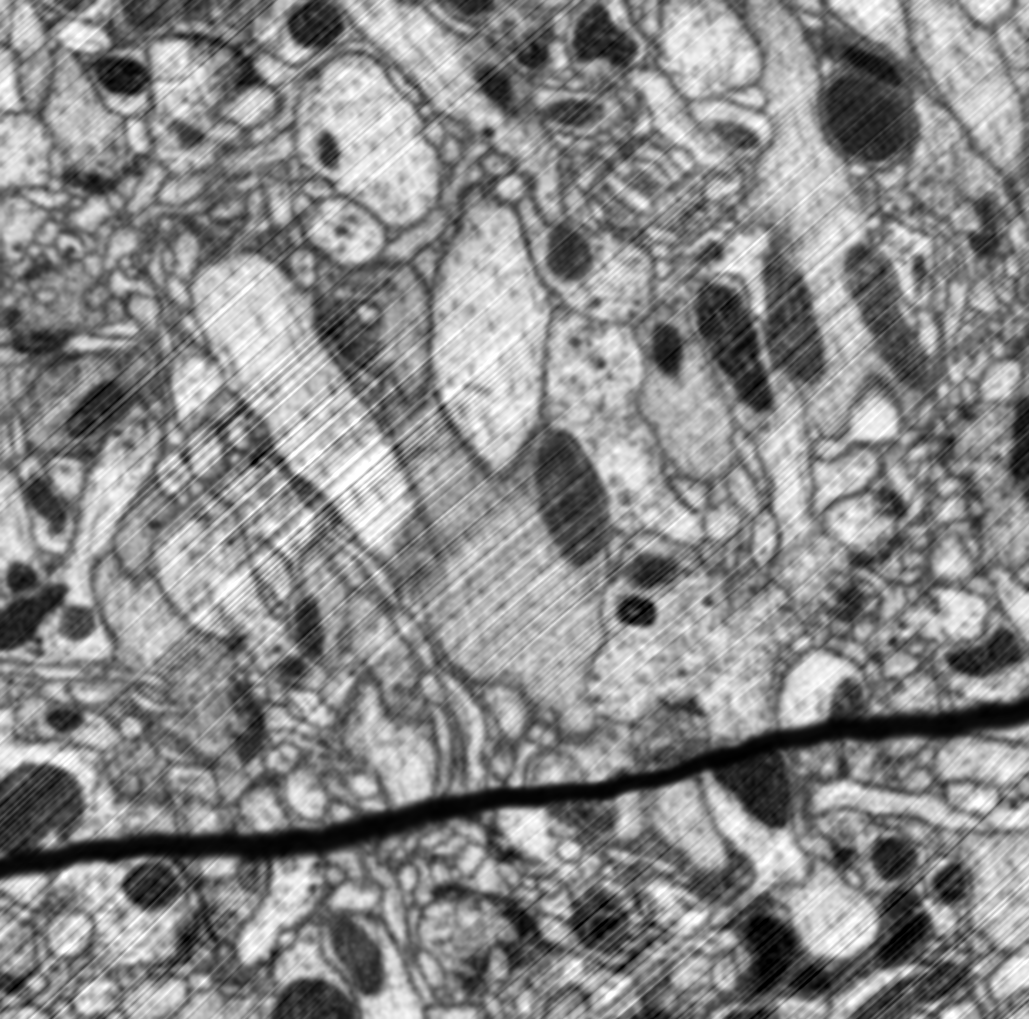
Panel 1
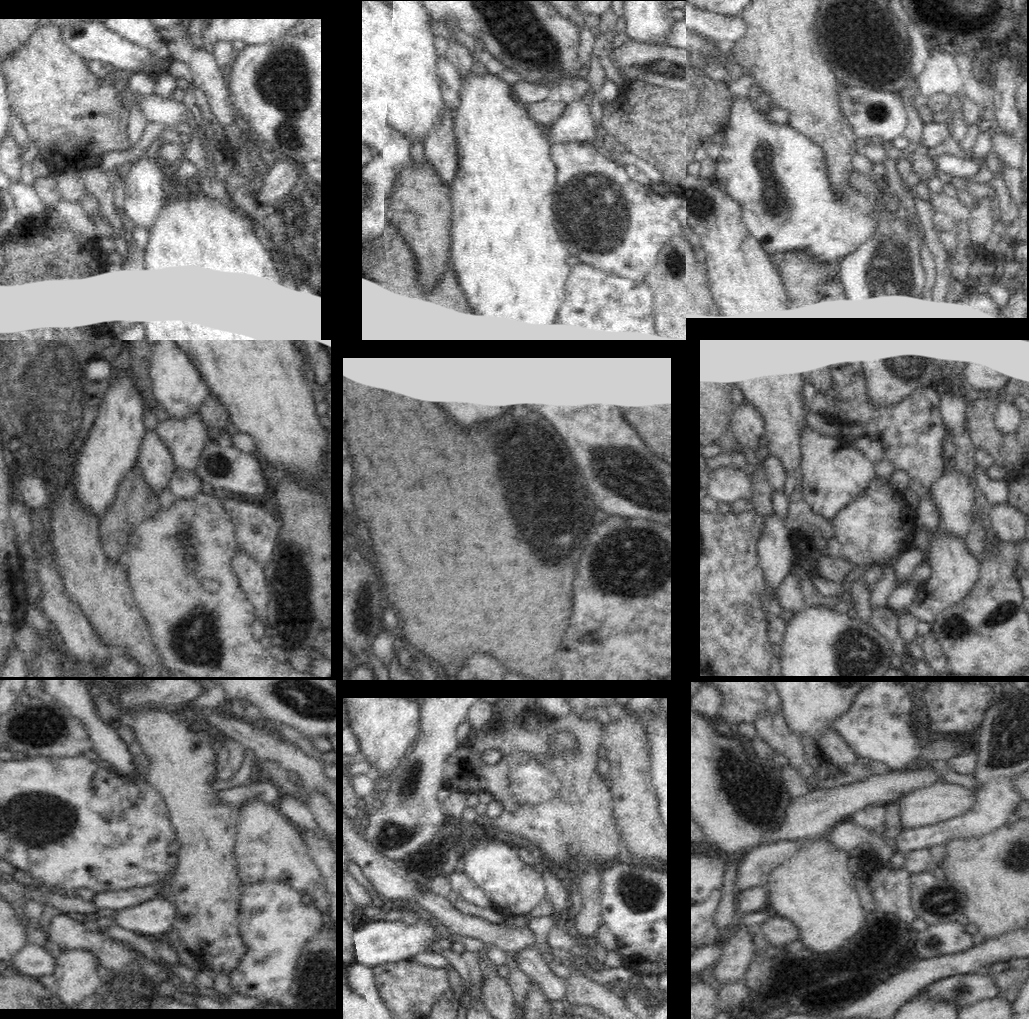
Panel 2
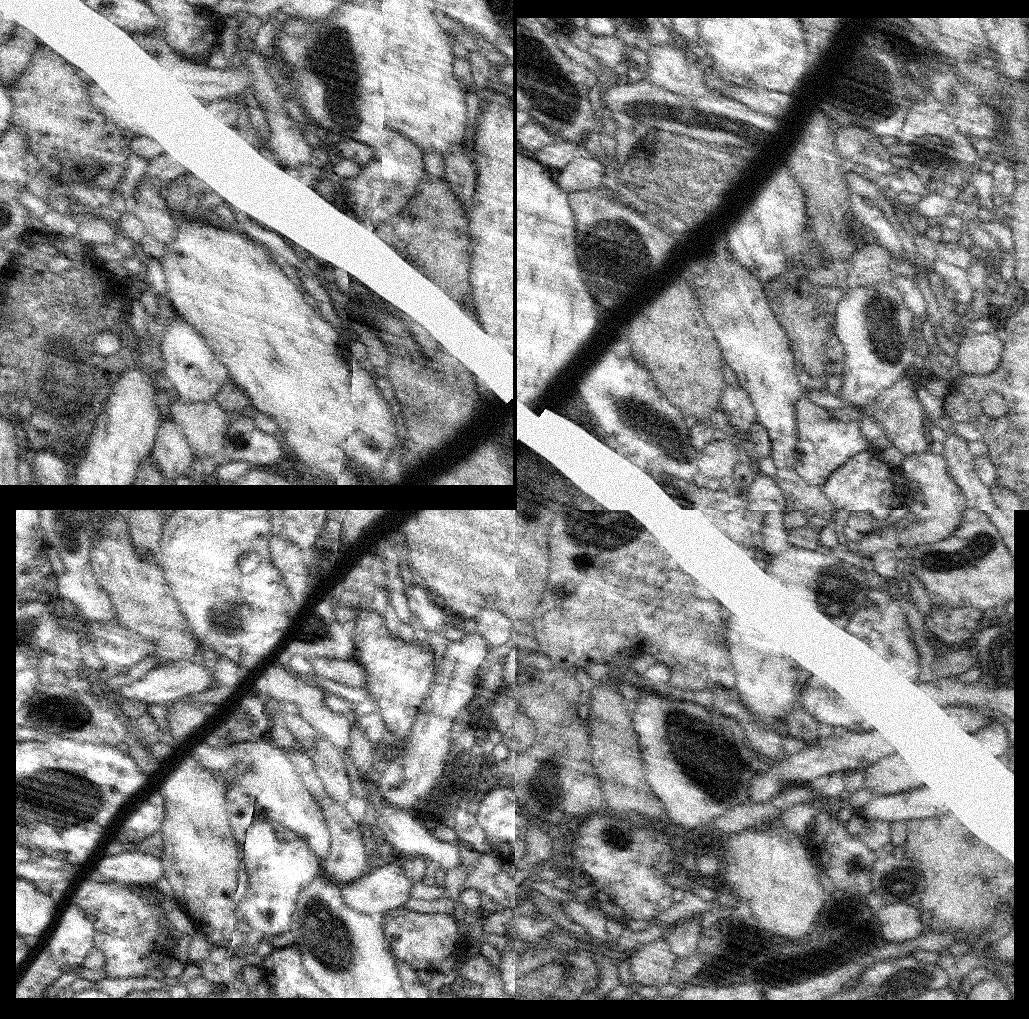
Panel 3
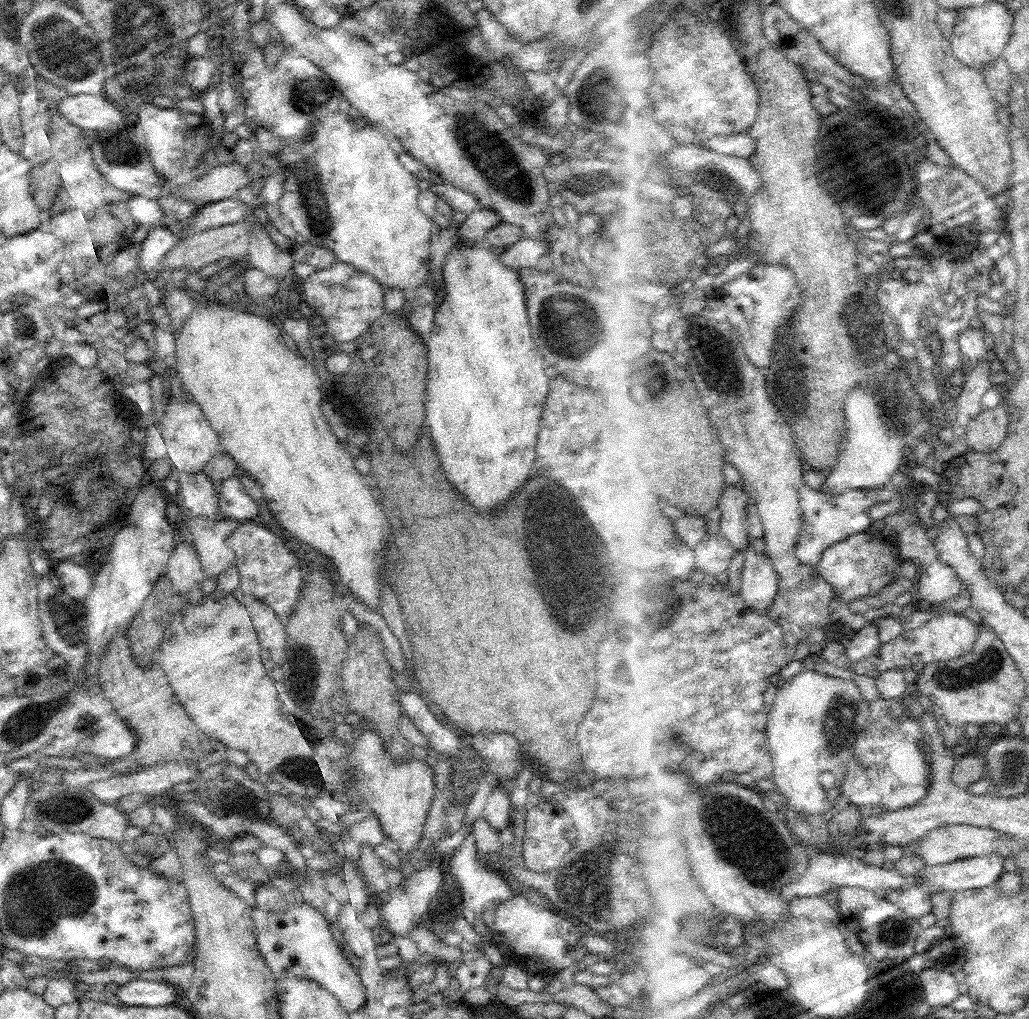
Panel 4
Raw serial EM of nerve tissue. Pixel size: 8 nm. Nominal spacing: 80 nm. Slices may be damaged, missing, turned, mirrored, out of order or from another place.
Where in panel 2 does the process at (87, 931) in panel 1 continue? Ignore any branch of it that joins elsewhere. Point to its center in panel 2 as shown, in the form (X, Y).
(77, 974)

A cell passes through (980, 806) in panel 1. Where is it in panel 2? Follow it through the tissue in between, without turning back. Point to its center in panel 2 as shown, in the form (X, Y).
(1016, 734)

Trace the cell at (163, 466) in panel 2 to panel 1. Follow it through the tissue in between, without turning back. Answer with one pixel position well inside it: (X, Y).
(172, 473)

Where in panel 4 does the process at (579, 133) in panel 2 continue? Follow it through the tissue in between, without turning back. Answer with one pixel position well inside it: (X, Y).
(526, 254)

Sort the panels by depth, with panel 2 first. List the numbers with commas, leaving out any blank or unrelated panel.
2, 3, 4, 1

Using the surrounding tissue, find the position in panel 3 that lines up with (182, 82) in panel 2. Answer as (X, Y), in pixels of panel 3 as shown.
(219, 51)

